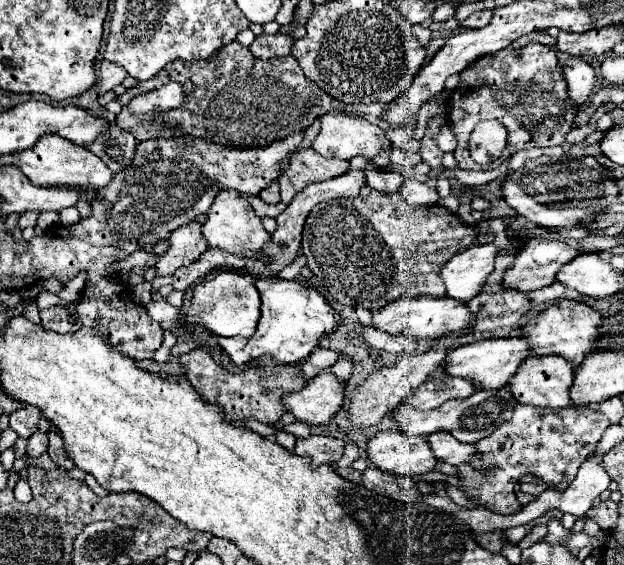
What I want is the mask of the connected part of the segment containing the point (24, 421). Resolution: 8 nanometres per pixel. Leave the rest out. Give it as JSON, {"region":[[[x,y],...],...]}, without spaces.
{"region":[[[24,406],[22,410],[10,414],[10,428],[22,438],[30,438],[38,430],[38,420],[40,410],[36,406]]]}

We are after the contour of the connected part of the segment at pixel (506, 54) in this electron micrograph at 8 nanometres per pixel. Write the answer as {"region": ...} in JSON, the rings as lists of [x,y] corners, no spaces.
{"region":[[[528,44],[518,52],[514,46],[508,46],[496,54],[480,58],[460,76],[462,80],[458,88],[448,98],[448,120],[454,120],[452,130],[458,140],[454,156],[462,170],[492,168],[480,166],[468,156],[468,120],[498,120],[506,126],[508,144],[500,162],[518,150],[562,144],[566,132],[570,132],[574,112],[568,102],[564,78],[560,78],[560,60],[552,48],[542,44]]]}

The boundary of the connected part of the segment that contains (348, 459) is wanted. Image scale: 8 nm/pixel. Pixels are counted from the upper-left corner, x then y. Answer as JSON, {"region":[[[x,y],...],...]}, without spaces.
{"region":[[[346,444],[346,448],[344,448],[344,456],[342,456],[342,460],[338,462],[338,466],[340,466],[340,468],[352,466],[352,462],[354,462],[358,456],[360,456],[360,448],[358,448],[356,444]]]}

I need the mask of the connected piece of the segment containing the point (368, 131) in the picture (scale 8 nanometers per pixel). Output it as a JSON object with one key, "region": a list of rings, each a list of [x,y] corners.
{"region":[[[330,112],[330,114],[324,114],[322,116],[322,128],[320,128],[320,134],[318,138],[314,140],[312,148],[322,154],[324,158],[342,158],[342,160],[350,160],[354,156],[362,156],[366,158],[368,162],[374,162],[374,158],[390,146],[390,140],[386,136],[386,132],[364,120],[364,118],[352,118],[352,116],[344,116],[344,114],[336,114],[336,112]]]}

